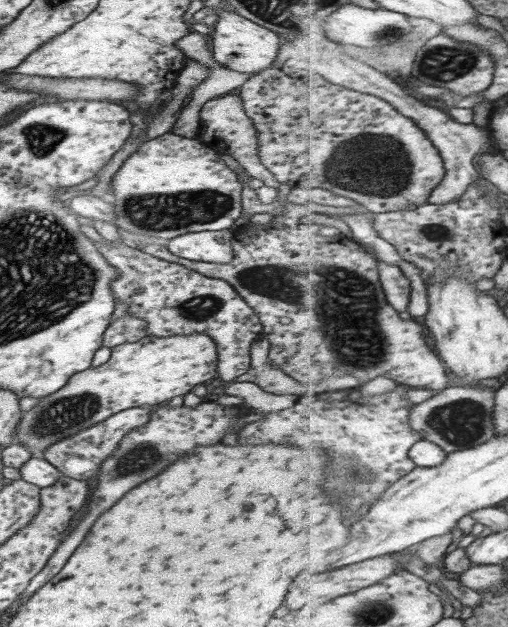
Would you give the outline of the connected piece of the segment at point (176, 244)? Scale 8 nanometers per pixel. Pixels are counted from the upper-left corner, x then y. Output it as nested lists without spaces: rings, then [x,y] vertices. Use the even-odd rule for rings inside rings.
[[[231,229],[219,231],[196,231],[172,237],[167,243],[167,251],[177,257],[209,263],[227,263],[232,256]]]

